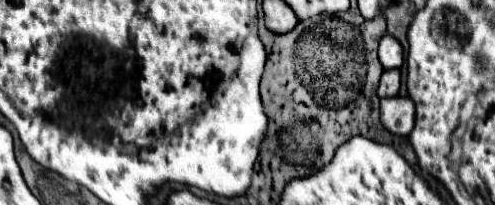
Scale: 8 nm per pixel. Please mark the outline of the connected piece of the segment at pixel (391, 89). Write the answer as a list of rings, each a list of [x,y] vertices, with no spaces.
[[[385,70],[377,88],[377,96],[379,98],[393,98],[399,92],[399,84],[401,84],[401,74],[399,70]]]

